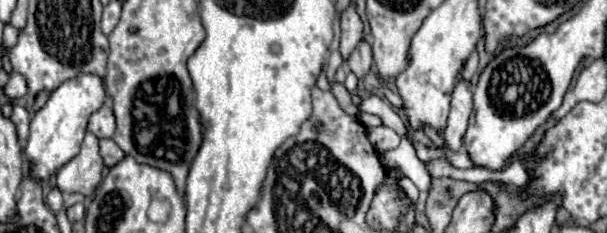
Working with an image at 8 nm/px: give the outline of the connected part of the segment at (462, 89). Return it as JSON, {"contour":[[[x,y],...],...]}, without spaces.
{"contour":[[[460,79],[454,87],[448,125],[446,125],[446,131],[442,133],[448,149],[458,151],[462,147],[470,113],[472,113],[472,83],[466,79]]]}

